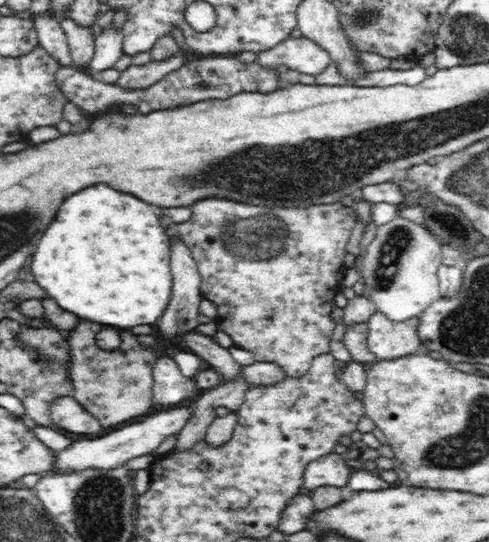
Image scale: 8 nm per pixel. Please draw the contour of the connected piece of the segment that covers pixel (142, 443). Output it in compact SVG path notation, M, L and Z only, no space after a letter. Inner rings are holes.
M177 405L147 417L141 423L127 425L123 429L117 429L109 435L103 435L99 439L74 441L68 448L61 450L57 455L55 469L61 472L80 472L81 469L115 469L121 467L127 461L137 457L147 456L151 451L155 451L165 439L177 436L185 427L189 419L193 417L195 409Z

